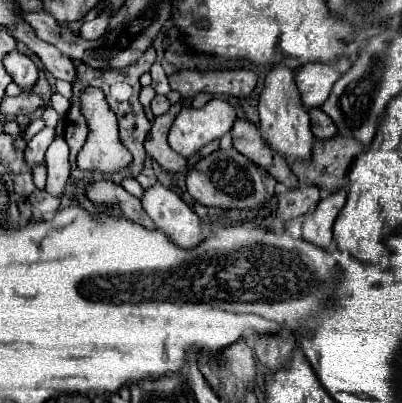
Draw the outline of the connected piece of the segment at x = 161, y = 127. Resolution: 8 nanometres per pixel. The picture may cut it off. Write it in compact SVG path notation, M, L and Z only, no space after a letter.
M174 104L174 106L170 106L170 110L166 114L156 116L154 122L152 122L152 130L150 130L150 134L148 134L146 142L144 142L144 148L146 148L148 156L152 160L156 160L170 174L186 170L186 166L188 166L186 158L180 156L178 152L174 152L168 146L168 130L170 130L174 118L178 116L180 108L182 108L180 104Z

